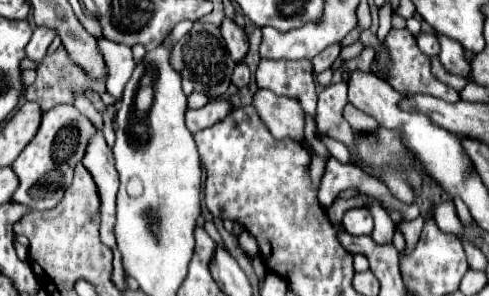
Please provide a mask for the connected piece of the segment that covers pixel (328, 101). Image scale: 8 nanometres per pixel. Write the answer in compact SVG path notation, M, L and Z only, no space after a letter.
M331 83L319 93L319 103L317 103L317 129L333 137L349 147L349 139L353 139L349 123L343 119L343 107L347 105L347 83Z

